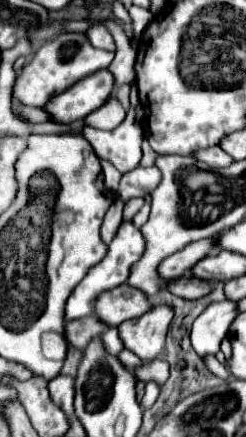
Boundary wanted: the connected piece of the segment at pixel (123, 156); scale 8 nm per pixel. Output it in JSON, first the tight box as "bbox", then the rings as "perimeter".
{"bbox":[82,108,144,174],"perimeter":[[[130,108],[128,116],[120,126],[114,130],[98,130],[88,124],[82,124],[84,138],[92,144],[98,158],[110,160],[118,172],[126,174],[134,168],[138,168],[142,160],[142,140],[144,132],[134,122],[134,110]]]}

